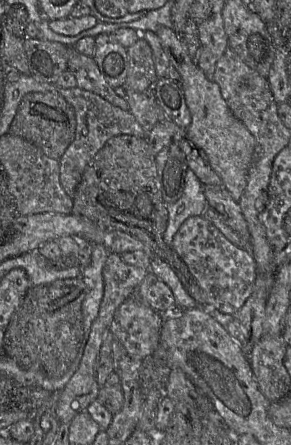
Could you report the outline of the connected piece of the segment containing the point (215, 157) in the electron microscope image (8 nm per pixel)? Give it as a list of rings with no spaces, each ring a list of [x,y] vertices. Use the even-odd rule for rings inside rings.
[[[165,26],[160,27],[156,33],[171,65],[181,76],[180,85],[191,113],[191,123],[185,131],[186,137],[204,151],[211,167],[222,179],[224,187],[238,202],[247,184],[255,138],[233,115],[221,95],[219,85],[209,79],[191,58],[181,36],[173,28]]]

